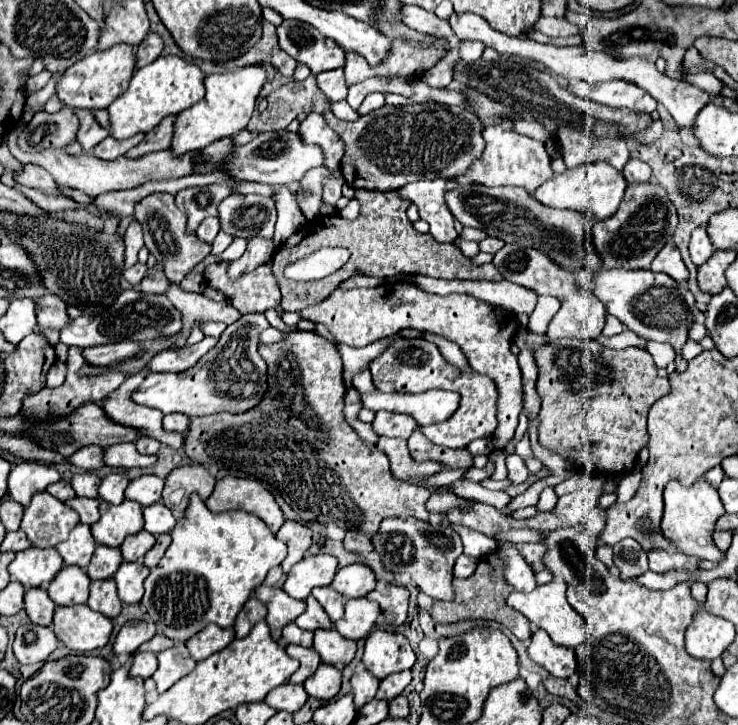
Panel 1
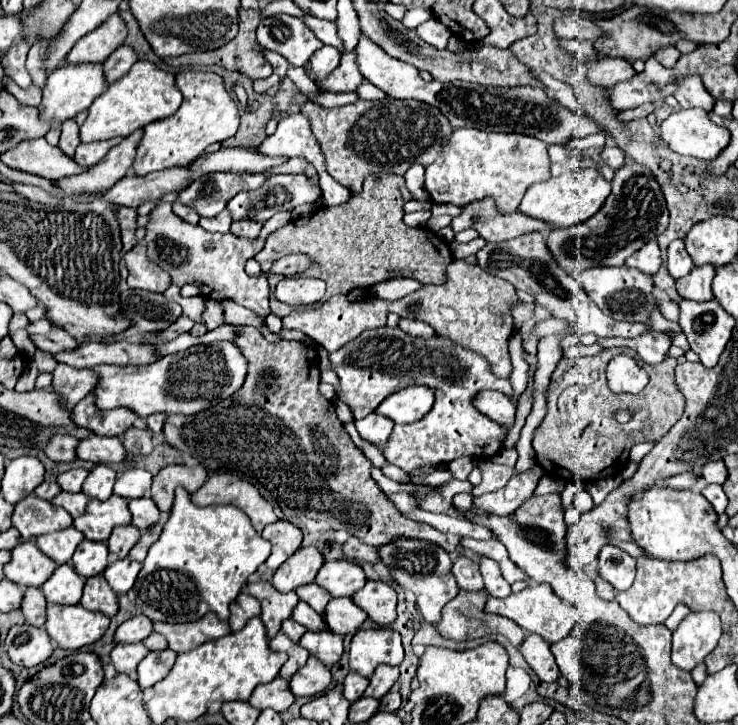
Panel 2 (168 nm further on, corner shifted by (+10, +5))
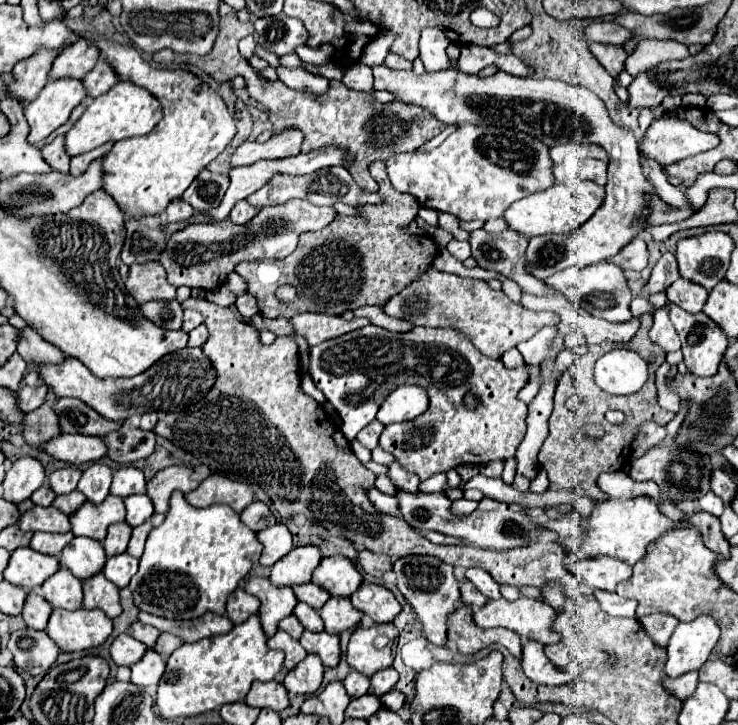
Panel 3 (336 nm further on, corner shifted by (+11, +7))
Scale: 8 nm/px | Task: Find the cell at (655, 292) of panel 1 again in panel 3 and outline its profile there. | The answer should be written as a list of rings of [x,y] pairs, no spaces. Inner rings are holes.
[[[598,262],[586,268],[568,268],[552,274],[546,282],[552,284],[568,300],[572,300],[574,304],[578,304],[582,310],[586,310],[596,318],[604,318],[610,322],[626,322],[632,318],[632,312],[630,312],[632,292],[628,288],[628,280],[624,276],[624,270],[612,262]]]

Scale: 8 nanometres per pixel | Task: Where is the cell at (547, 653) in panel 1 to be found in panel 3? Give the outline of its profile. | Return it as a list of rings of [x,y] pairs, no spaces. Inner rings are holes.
[[[528,640],[522,650],[522,668],[524,674],[536,684],[560,686],[568,682],[568,676],[560,668],[556,668],[544,654],[544,644],[536,640]]]

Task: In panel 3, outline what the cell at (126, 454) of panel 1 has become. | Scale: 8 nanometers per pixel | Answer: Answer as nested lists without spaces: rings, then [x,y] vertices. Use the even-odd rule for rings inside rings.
[[[60,434],[52,438],[52,442],[44,444],[42,448],[56,460],[64,460],[70,464],[84,464],[84,462],[98,462],[108,454],[108,446],[98,436],[84,436],[84,434]]]

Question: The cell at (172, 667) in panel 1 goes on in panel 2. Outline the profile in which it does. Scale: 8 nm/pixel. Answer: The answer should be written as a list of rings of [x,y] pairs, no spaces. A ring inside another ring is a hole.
[[[169,648],[161,652],[149,652],[137,666],[137,684],[141,688],[149,688],[163,680],[175,662],[175,656],[177,654]]]

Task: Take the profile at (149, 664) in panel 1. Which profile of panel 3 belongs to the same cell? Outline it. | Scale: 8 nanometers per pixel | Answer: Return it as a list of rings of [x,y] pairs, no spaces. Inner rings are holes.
[[[128,632],[120,634],[118,638],[114,638],[112,646],[110,646],[110,654],[116,666],[132,666],[136,664],[144,654],[146,654],[146,646],[140,644],[138,640],[134,640]]]

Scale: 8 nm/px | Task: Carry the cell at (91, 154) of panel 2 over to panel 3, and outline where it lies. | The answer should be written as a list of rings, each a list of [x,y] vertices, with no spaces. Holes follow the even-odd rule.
[[[102,144],[100,148],[94,148],[92,152],[84,152],[84,154],[74,156],[72,162],[70,162],[70,174],[72,174],[72,176],[80,176],[80,174],[88,168],[88,164],[90,164],[92,160],[104,156],[112,146],[114,146],[114,144]]]

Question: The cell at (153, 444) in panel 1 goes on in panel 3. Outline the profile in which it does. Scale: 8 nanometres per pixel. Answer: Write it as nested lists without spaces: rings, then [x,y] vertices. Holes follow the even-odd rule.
[[[124,422],[118,432],[110,432],[108,436],[104,436],[104,442],[108,446],[108,458],[118,464],[128,464],[148,458],[154,452],[156,434],[144,432],[142,428],[134,428]]]

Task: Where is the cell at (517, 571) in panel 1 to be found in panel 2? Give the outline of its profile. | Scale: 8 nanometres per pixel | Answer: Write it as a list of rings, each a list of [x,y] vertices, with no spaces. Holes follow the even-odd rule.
[[[481,558],[479,562],[479,570],[481,570],[481,576],[483,576],[483,582],[485,582],[485,590],[489,596],[495,596],[495,598],[507,598],[511,594],[511,586],[509,582],[501,576],[501,570],[499,570],[499,564],[491,558]]]

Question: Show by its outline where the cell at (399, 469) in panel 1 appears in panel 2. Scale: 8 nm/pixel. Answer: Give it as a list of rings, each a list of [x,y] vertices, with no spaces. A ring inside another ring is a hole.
[[[383,326],[365,330],[353,342],[341,346],[341,350],[329,352],[329,362],[341,382],[337,388],[337,398],[351,406],[355,420],[371,414],[389,394],[401,388],[415,384],[433,388],[435,410],[415,424],[397,424],[381,448],[387,462],[399,466],[409,476],[425,468],[449,464],[461,456],[487,460],[503,448],[509,428],[477,412],[471,400],[481,390],[497,390],[507,394],[507,398],[517,406],[517,396],[513,394],[507,378],[497,378],[489,370],[489,364],[483,356],[449,342],[449,338],[413,338],[399,328]]]

